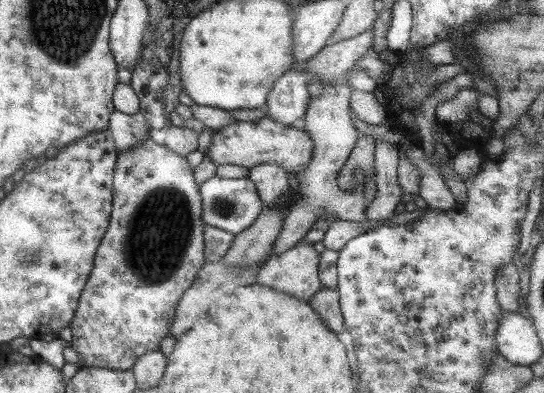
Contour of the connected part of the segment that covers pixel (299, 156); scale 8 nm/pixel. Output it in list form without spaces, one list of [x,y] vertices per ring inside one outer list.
[[[268,115],[255,122],[234,121],[222,129],[213,132],[208,151],[204,154],[216,166],[239,165],[250,169],[264,162],[282,165],[286,171],[292,171],[298,180],[308,162],[311,162],[313,145],[307,131],[297,124],[282,125],[270,120]]]

